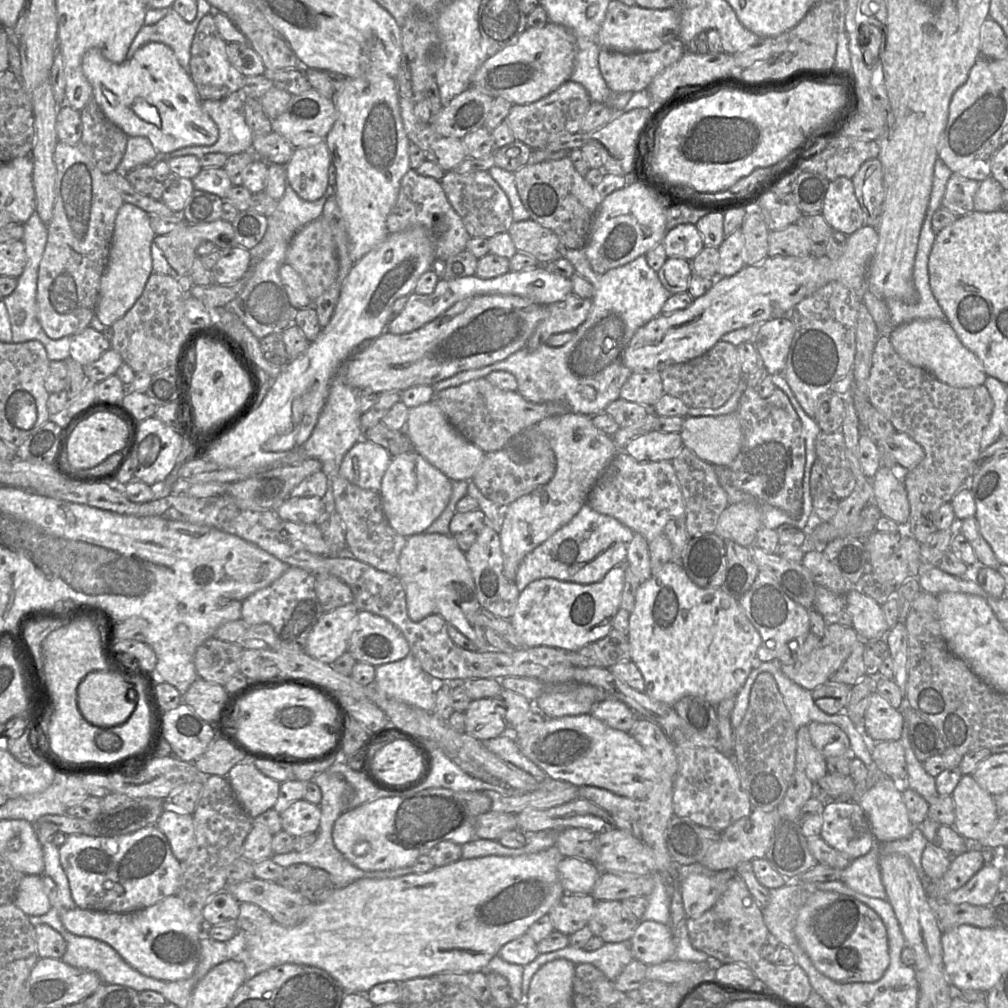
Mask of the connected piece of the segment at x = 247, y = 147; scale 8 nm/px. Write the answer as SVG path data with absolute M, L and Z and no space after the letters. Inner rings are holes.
M233 93L222 100L202 101L203 110L216 123L219 137L211 146L188 146L171 153L159 153L156 161L194 155L201 157L208 153L224 153L227 156L252 151L254 133L243 115L243 96Z

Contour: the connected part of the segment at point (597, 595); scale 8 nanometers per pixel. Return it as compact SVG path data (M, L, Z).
M615 566L602 580L591 584L578 584L552 578L534 580L520 591L509 621L522 640L523 647L548 646L575 651L602 639L612 630L613 618L620 609L623 578L623 567Z

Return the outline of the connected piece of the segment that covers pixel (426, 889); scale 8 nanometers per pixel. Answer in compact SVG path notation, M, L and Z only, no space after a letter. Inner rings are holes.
M552 846L537 853L515 857L490 855L470 859L461 858L454 863L435 867L423 874L411 873L389 879L359 879L346 887L336 889L324 901L313 904L313 912L296 926L285 927L272 922L264 930L247 935L241 961L245 966L254 966L260 972L285 963L317 967L331 975L346 993L361 993L365 995L373 986L388 981L403 982L414 978L435 976L442 972L486 971L488 963L493 957L498 955L502 946L526 934L529 927L542 916L547 915L563 897L565 892L558 871L558 865L563 858L563 854L558 847Z

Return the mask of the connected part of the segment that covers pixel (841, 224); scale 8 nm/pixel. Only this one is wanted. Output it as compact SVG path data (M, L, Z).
M839 177L830 181L821 214L833 230L847 236L864 225L864 213L850 178Z

